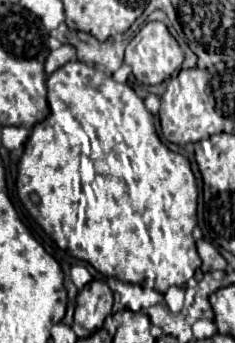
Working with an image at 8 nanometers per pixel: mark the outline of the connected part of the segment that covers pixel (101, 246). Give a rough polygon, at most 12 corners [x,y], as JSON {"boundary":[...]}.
{"boundary":[[72,60],[16,188],[62,250],[164,294],[202,264],[190,162]]}

